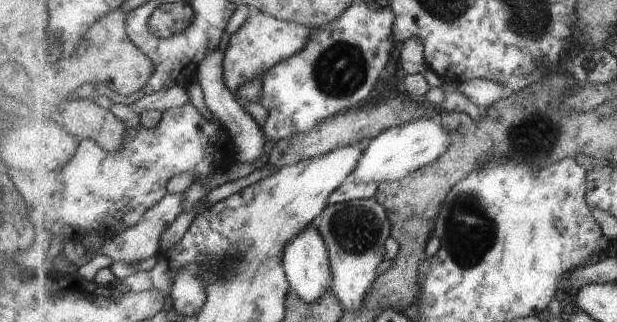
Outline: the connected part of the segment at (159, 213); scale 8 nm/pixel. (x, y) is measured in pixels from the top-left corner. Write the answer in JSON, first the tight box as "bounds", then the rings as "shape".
{"bounds":[86,193,190,263],"shape":[[[185,193],[167,194],[163,201],[156,202],[153,207],[145,214],[144,220],[132,228],[125,229],[115,237],[107,238],[104,244],[94,253],[86,253],[89,259],[93,259],[97,254],[107,254],[115,261],[124,261],[126,263],[139,263],[148,257],[155,257],[160,250],[161,240],[164,231],[175,221],[181,213],[187,211],[190,205],[190,196]]]}

